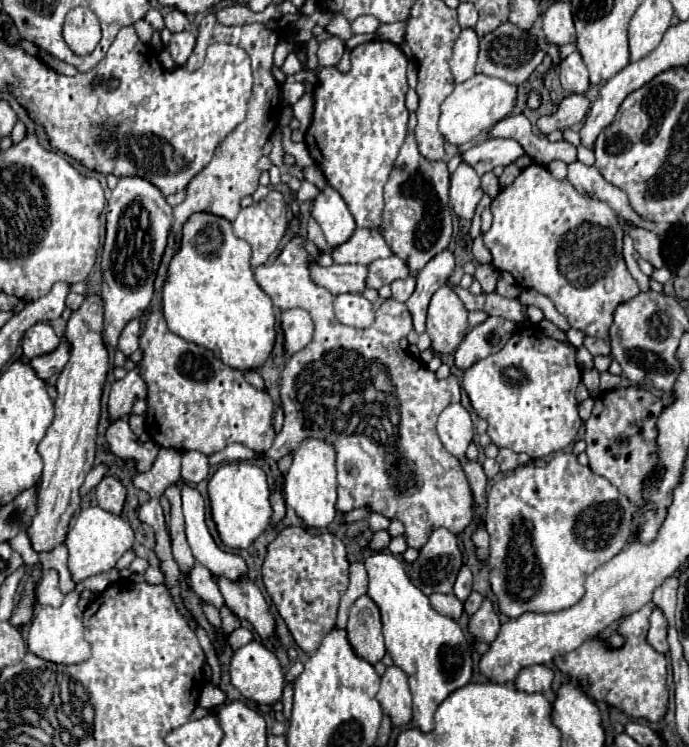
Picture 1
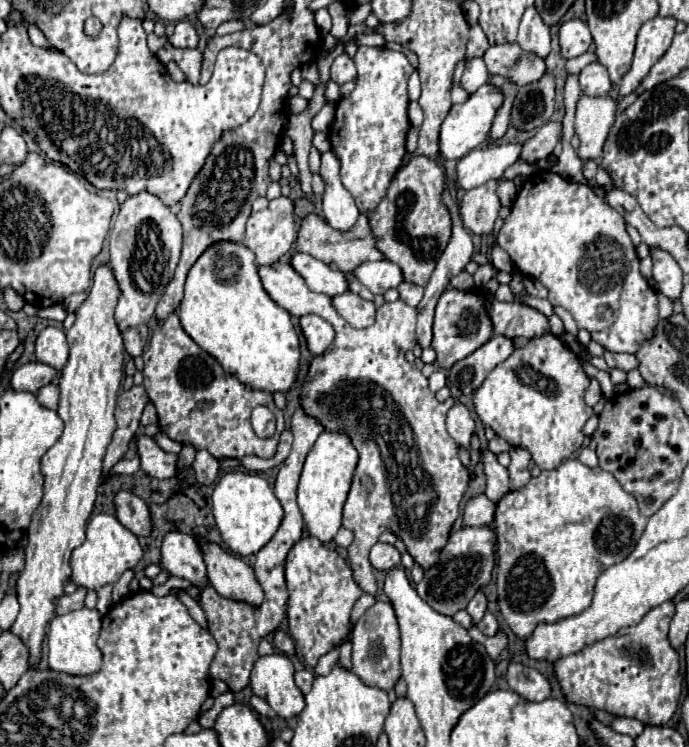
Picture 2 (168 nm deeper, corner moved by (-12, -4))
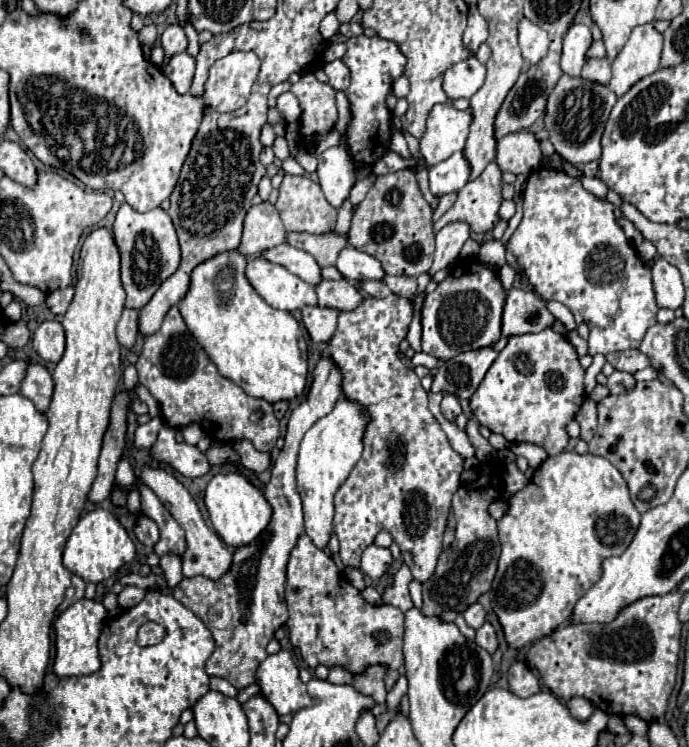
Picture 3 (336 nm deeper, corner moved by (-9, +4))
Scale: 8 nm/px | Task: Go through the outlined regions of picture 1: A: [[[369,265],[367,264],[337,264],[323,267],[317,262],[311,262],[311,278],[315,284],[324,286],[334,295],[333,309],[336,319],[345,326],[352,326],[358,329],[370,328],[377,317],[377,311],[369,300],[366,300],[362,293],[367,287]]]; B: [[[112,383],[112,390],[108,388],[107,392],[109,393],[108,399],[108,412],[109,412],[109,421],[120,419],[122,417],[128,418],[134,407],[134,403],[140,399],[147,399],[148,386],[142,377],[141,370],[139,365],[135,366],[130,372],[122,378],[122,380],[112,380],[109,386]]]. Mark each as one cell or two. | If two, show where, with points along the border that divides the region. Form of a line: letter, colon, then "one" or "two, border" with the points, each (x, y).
A: two, border (361, 295), (359, 293), (347, 292), (338, 293), (334, 297)
B: one

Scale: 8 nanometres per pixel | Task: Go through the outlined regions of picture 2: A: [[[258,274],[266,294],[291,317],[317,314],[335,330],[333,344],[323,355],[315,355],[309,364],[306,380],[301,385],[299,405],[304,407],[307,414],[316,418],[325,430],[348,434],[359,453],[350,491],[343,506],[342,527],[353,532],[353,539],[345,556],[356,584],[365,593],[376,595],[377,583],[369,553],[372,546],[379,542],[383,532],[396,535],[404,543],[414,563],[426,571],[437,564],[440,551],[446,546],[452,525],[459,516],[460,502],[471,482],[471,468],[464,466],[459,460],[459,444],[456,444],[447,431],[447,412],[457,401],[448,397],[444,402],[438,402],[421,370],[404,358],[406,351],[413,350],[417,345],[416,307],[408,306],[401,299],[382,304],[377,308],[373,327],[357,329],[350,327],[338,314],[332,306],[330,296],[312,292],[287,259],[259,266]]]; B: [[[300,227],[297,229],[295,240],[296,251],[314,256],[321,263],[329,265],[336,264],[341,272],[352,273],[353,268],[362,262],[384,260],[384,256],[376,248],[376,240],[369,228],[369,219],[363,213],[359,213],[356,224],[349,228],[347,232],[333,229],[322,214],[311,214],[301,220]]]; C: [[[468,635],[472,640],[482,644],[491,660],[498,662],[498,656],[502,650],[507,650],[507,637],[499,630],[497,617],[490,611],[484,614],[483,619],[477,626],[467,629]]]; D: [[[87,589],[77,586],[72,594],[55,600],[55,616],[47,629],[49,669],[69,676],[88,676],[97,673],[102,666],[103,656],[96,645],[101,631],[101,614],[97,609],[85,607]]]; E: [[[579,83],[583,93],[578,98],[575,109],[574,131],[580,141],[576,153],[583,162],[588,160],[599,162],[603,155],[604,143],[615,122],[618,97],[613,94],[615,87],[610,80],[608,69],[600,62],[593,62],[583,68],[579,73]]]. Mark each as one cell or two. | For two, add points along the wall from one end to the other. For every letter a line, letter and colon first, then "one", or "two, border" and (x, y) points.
A: one
B: one
C: two, border (477, 626), (485, 635), (489, 636), (499, 630)
D: two, border (84, 607), (69, 611), (55, 615)
E: two, border (582, 93), (593, 96), (612, 94)

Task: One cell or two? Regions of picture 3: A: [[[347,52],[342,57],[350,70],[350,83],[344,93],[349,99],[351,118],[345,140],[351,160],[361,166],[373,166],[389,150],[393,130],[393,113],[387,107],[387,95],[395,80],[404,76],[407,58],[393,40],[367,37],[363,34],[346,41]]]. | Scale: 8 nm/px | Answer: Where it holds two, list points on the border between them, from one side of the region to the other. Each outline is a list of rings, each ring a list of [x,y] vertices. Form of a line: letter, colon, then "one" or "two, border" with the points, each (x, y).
A: one

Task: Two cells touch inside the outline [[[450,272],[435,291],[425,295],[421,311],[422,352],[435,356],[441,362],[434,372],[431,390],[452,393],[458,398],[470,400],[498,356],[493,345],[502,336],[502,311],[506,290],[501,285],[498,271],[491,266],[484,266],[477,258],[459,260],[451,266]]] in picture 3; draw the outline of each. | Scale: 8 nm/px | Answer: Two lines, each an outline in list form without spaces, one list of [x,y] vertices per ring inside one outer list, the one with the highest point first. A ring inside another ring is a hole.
[[[477,258],[459,260],[450,268],[450,274],[442,280],[435,291],[425,295],[422,314],[422,352],[435,356],[440,362],[453,359],[461,352],[493,346],[502,336],[502,311],[506,290],[500,282],[498,271],[484,266]]]
[[[486,346],[442,361],[434,372],[431,390],[470,400],[497,356],[493,346]]]

